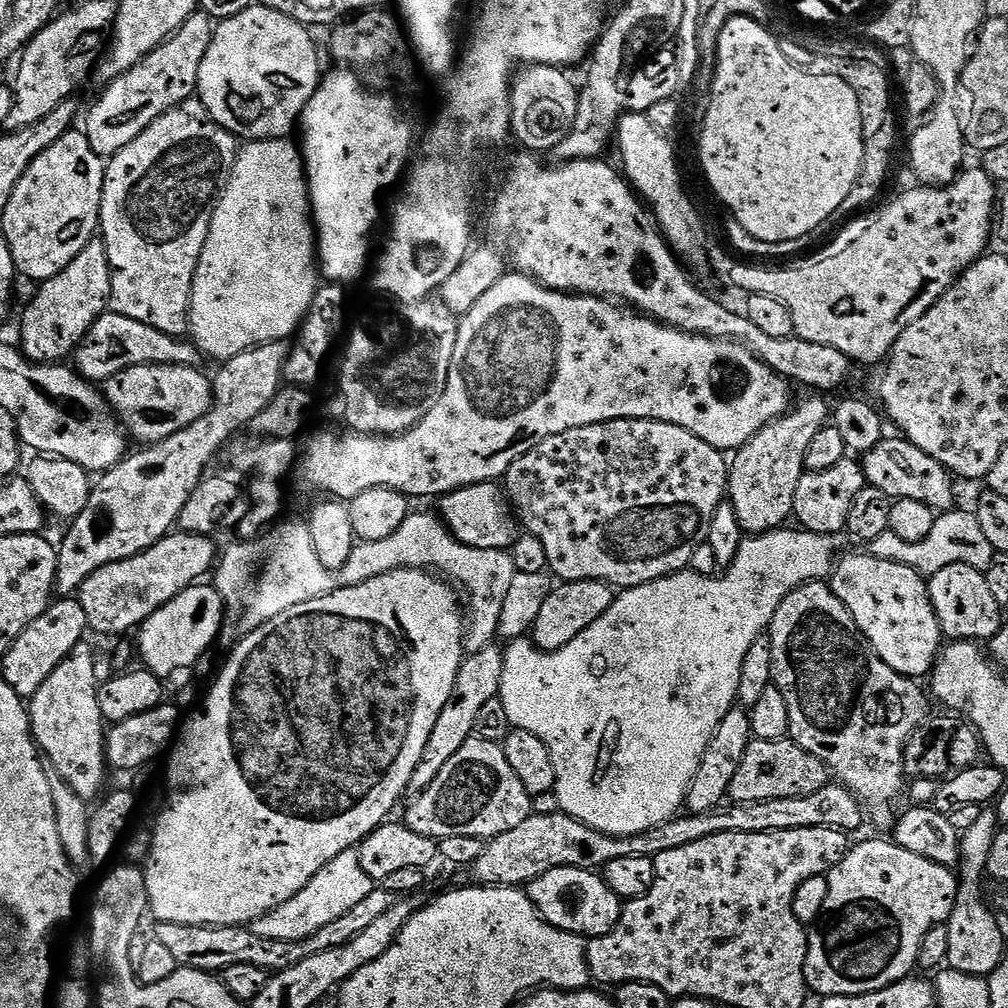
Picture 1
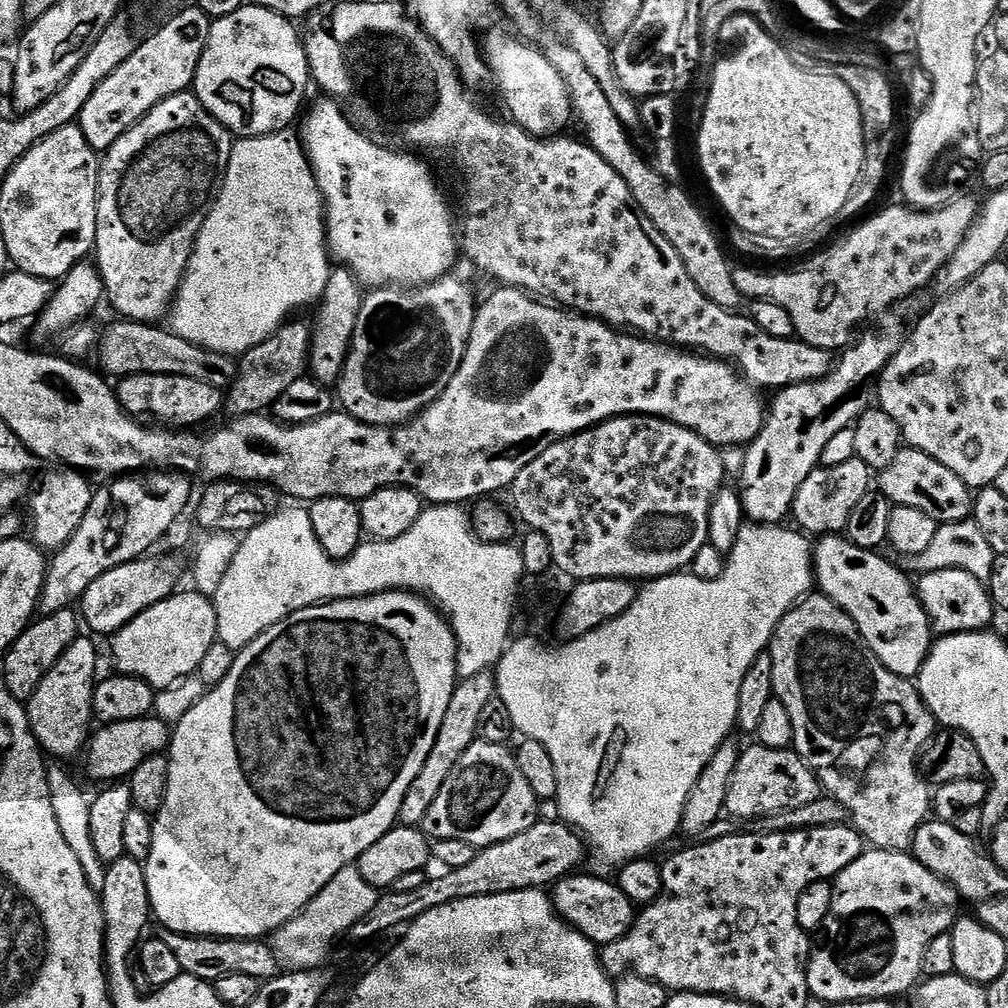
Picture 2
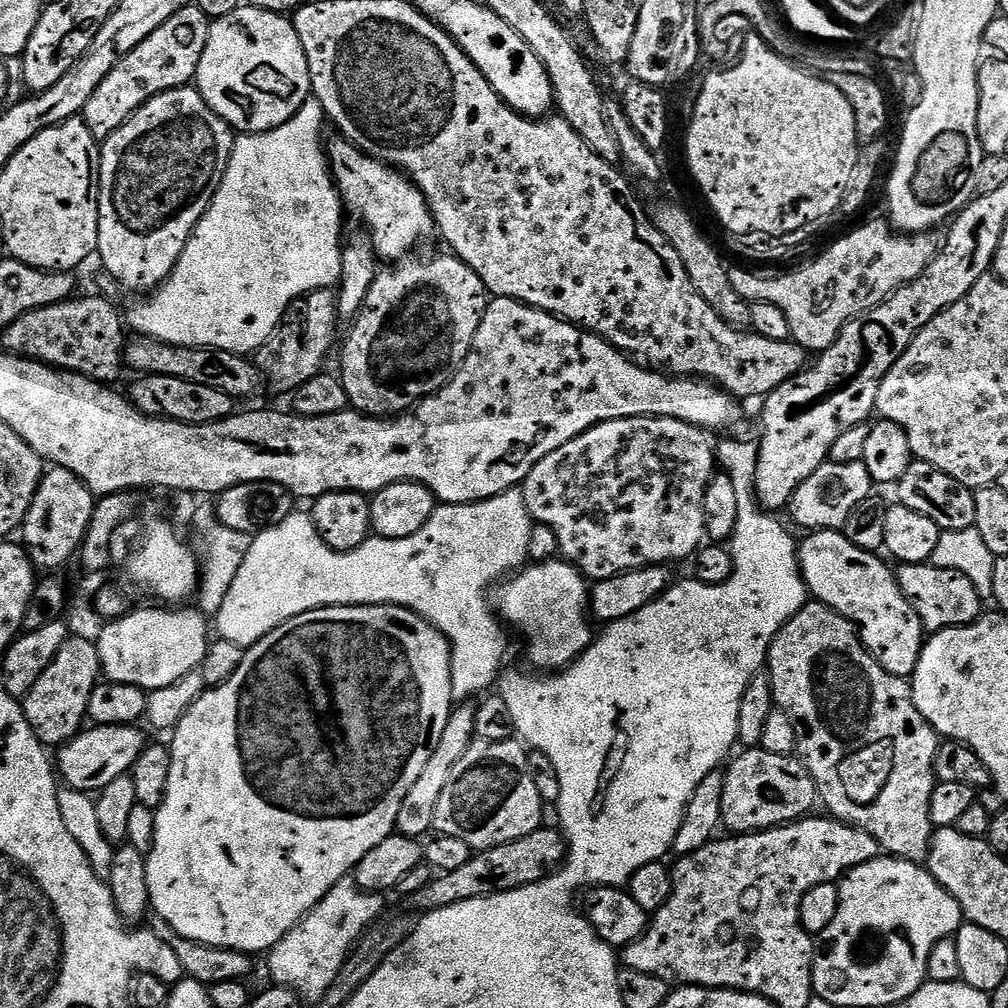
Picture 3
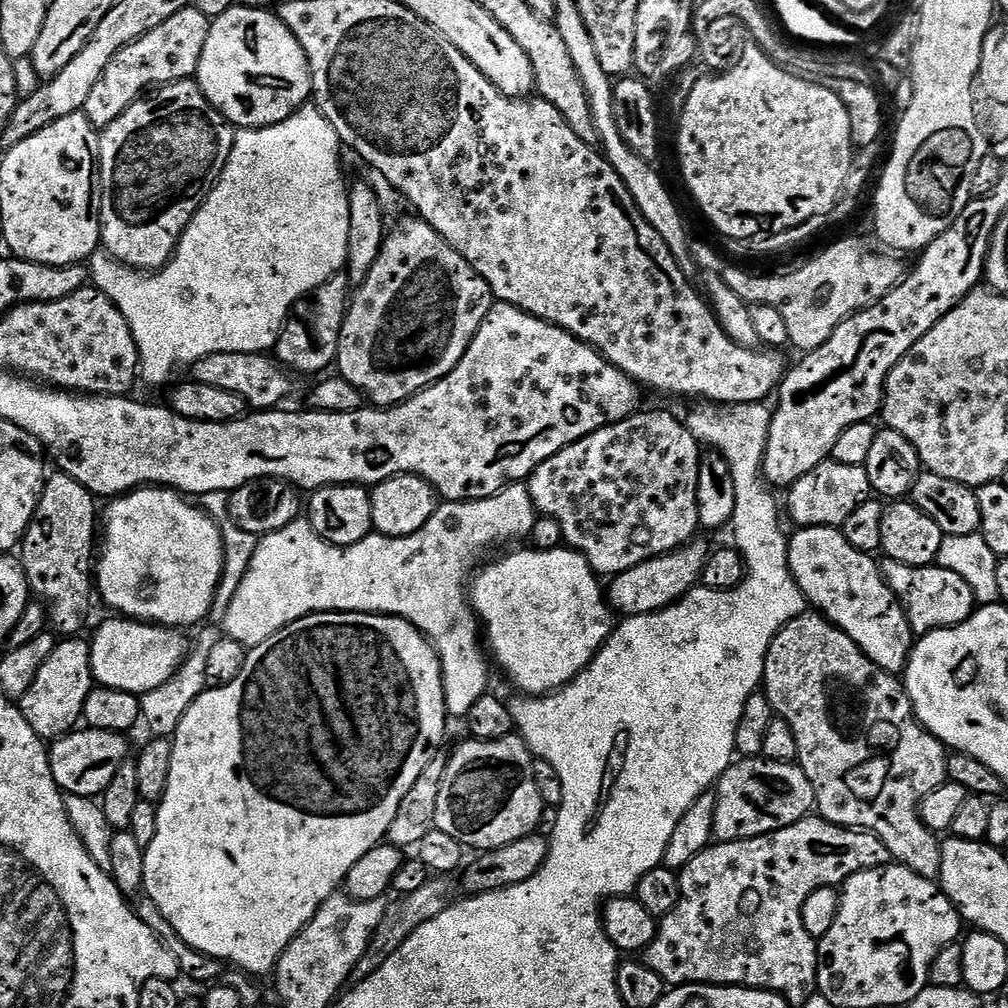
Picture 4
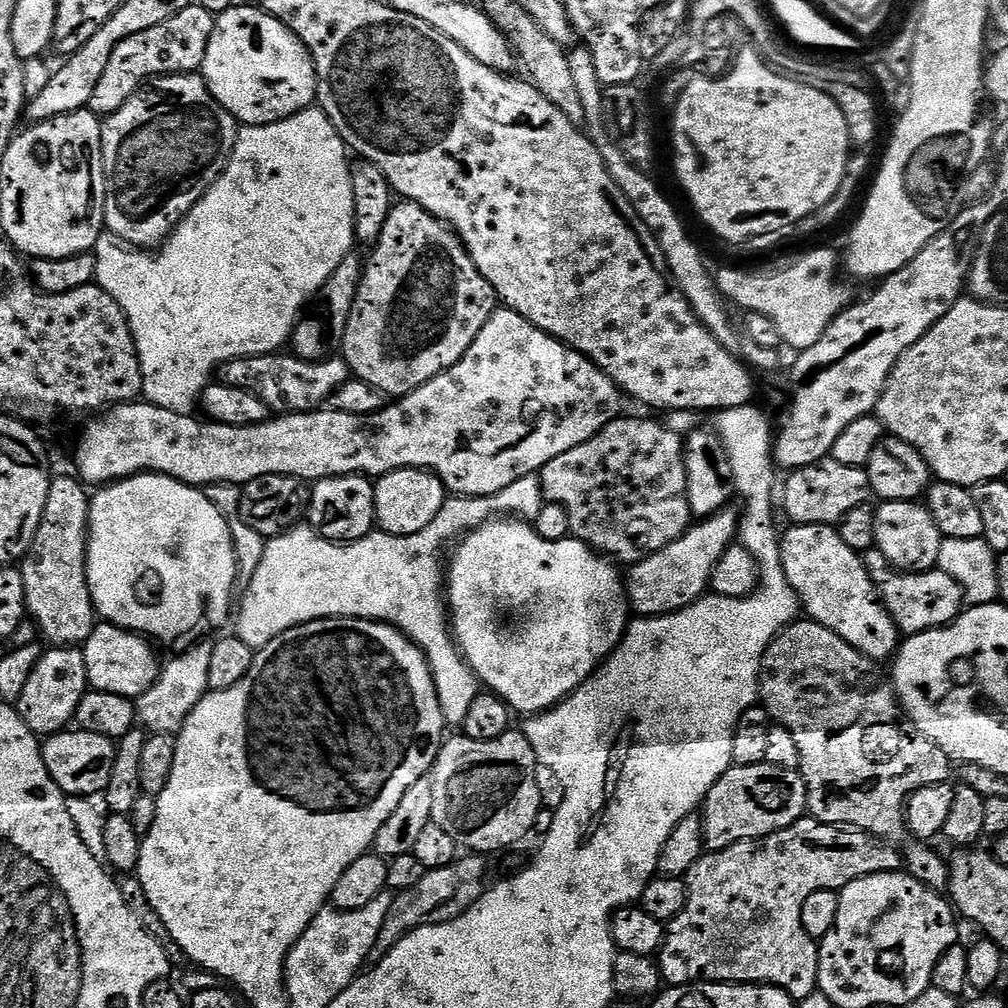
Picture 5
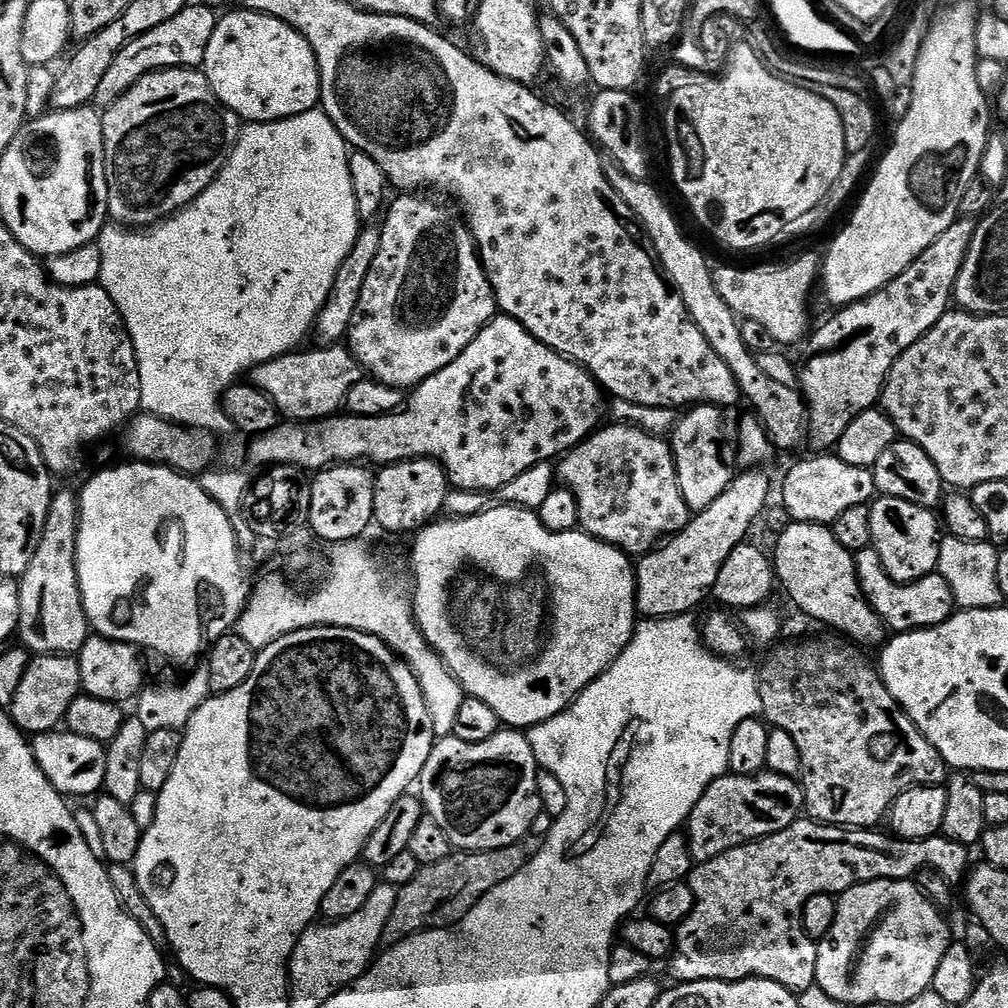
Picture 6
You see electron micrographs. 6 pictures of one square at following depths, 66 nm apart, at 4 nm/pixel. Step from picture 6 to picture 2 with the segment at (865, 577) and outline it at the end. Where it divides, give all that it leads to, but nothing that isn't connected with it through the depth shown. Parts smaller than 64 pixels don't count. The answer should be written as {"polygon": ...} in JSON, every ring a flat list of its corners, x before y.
{"polygon":[[947,568,925,572,915,581,916,592,932,624,933,633,940,636,953,636,959,632,982,632,994,615,992,599,988,593,987,583,966,570]]}

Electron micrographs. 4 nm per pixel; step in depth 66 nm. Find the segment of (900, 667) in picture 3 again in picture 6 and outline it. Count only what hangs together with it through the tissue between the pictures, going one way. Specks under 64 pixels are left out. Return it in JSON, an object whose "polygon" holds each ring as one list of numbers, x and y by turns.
{"polygon":[[795,522,789,525,777,538,776,552,774,551,776,578,782,592,784,588,785,594,796,603,798,611,805,612,810,619,817,620,836,632,841,632,836,633,841,637,857,645,883,645,886,629,879,614,862,594,856,573,855,555,838,546,831,527]]}

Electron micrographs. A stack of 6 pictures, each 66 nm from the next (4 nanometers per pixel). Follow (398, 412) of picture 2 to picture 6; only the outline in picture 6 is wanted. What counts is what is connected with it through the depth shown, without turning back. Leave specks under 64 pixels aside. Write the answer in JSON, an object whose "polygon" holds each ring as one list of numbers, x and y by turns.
{"polygon":[[400,194,397,196,400,197,396,201,393,199,383,213,382,221,384,220,384,224,382,223,380,228,378,258,374,258,374,266,370,266,370,274,366,274,366,283,362,286,362,294,358,298,358,310,354,310,352,325,348,328,346,346,352,351,354,358,371,379,382,382,391,388,412,390,426,378,438,374,438,370,450,366,450,362,454,362,454,358,458,358,458,354,462,354,462,350,466,350,466,346,470,346,470,342,474,342,474,338,478,338,480,331,490,321,496,319,498,309,496,307,496,295,490,286,488,275,484,272,484,264,480,261,476,240,472,237,472,231,463,219,455,211,452,213,450,209,443,208,442,205,435,204,432,200,427,200,424,197,427,195]]}

